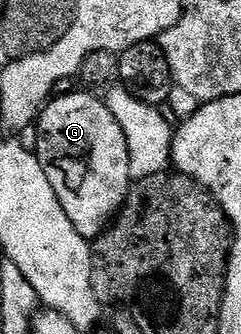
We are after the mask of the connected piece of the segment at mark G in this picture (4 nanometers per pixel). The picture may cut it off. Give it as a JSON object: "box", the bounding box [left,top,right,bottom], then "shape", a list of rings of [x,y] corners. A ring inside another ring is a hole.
{"box":[35,89,131,240],"shape":[[[78,89],[73,95],[50,98],[35,124],[36,131],[37,160],[39,165],[43,165],[43,173],[47,173],[47,181],[51,181],[51,189],[55,189],[55,197],[59,197],[59,205],[63,205],[63,213],[67,213],[67,221],[71,221],[71,225],[75,225],[85,239],[96,240],[117,218],[131,186],[127,137],[123,129],[119,129],[119,121],[115,121],[104,98]]]}

